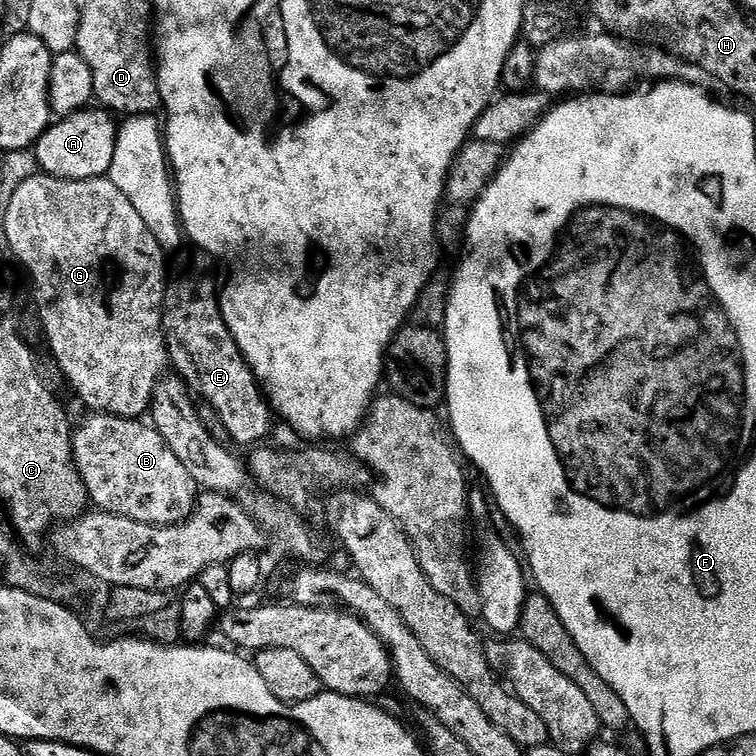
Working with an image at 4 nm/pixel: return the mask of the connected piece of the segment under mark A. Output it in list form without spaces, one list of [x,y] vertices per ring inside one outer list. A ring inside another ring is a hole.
[[[96,106],[85,107],[72,115],[57,119],[34,146],[39,171],[63,180],[89,180],[99,176],[107,177],[110,162],[114,162],[116,129],[113,113]]]

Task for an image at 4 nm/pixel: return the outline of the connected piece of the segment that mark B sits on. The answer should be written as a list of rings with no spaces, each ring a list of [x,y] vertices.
[[[89,415],[84,425],[72,433],[72,460],[80,471],[82,482],[88,491],[89,501],[97,509],[115,516],[125,516],[143,524],[181,524],[196,508],[198,489],[186,466],[158,434],[151,423],[140,418],[123,416]]]

